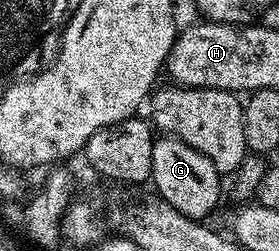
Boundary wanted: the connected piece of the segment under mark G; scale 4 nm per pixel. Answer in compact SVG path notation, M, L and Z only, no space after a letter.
M161 135L153 142L151 151L151 185L154 185L156 196L162 197L175 211L194 219L205 219L205 216L221 201L222 174L195 147L183 143L178 137Z

